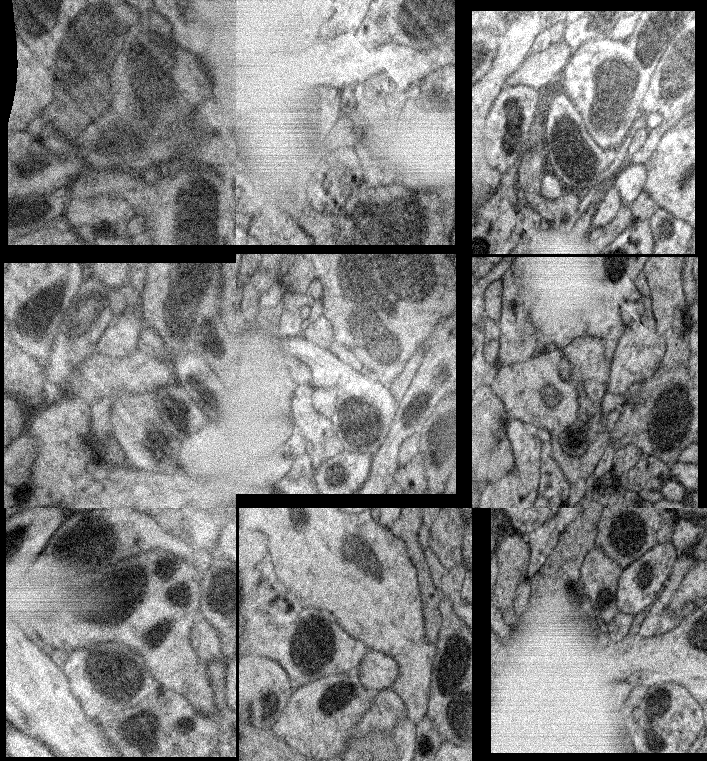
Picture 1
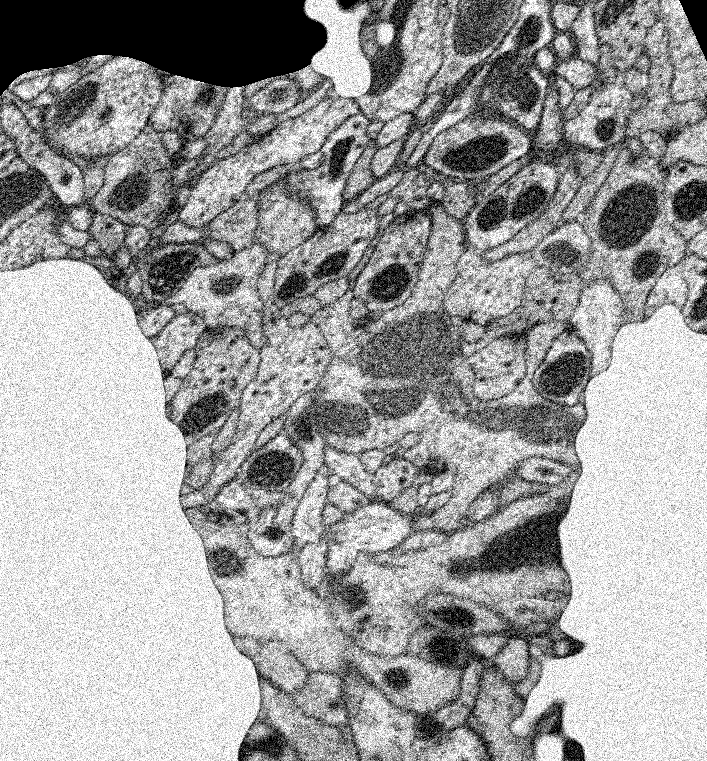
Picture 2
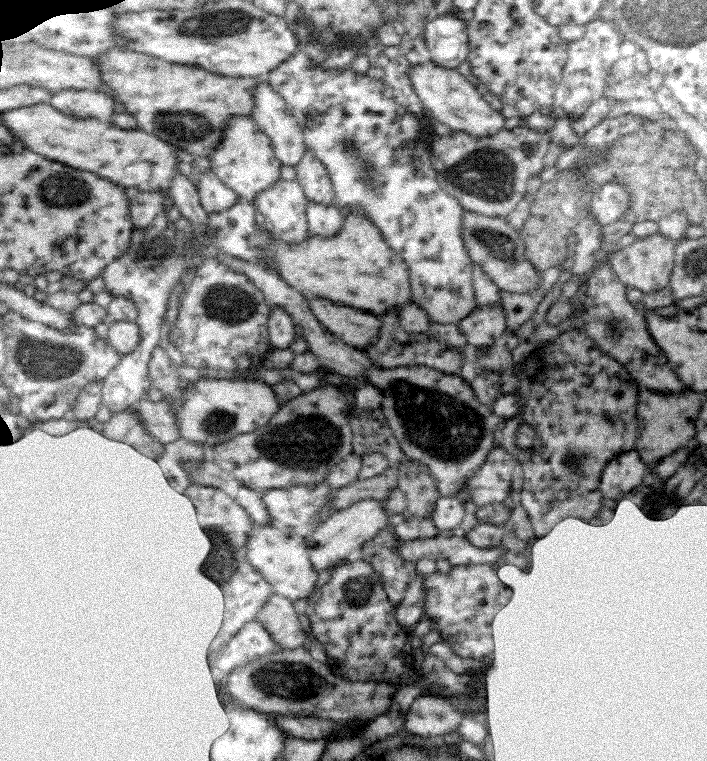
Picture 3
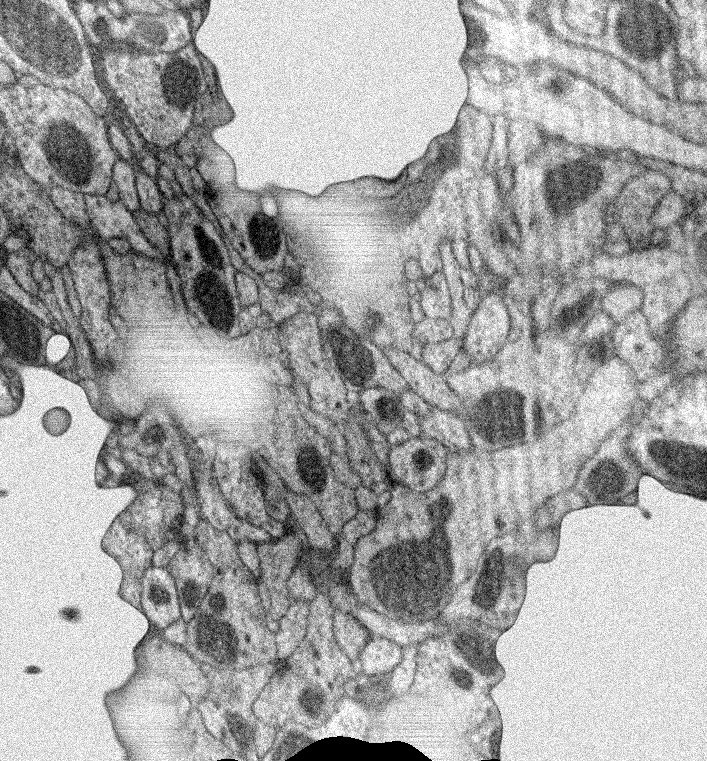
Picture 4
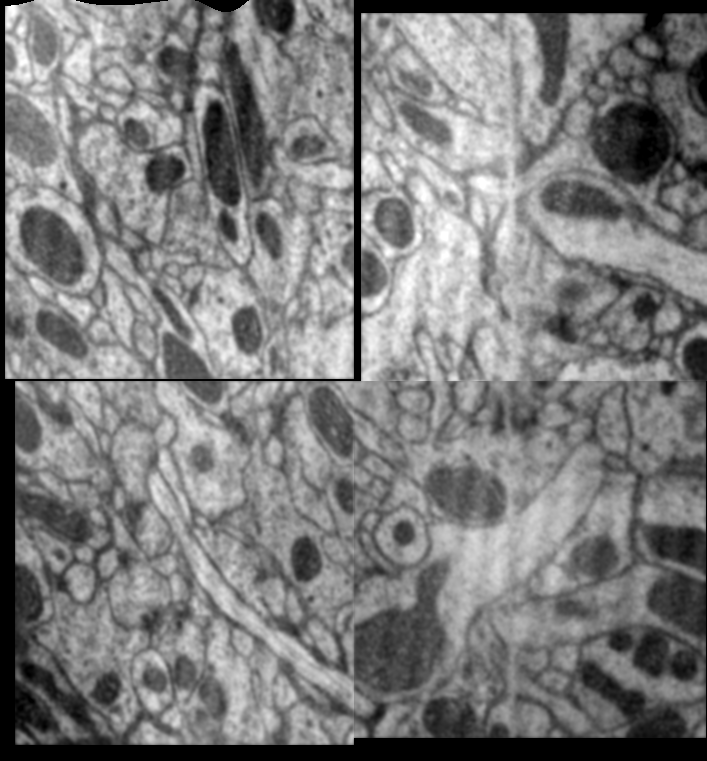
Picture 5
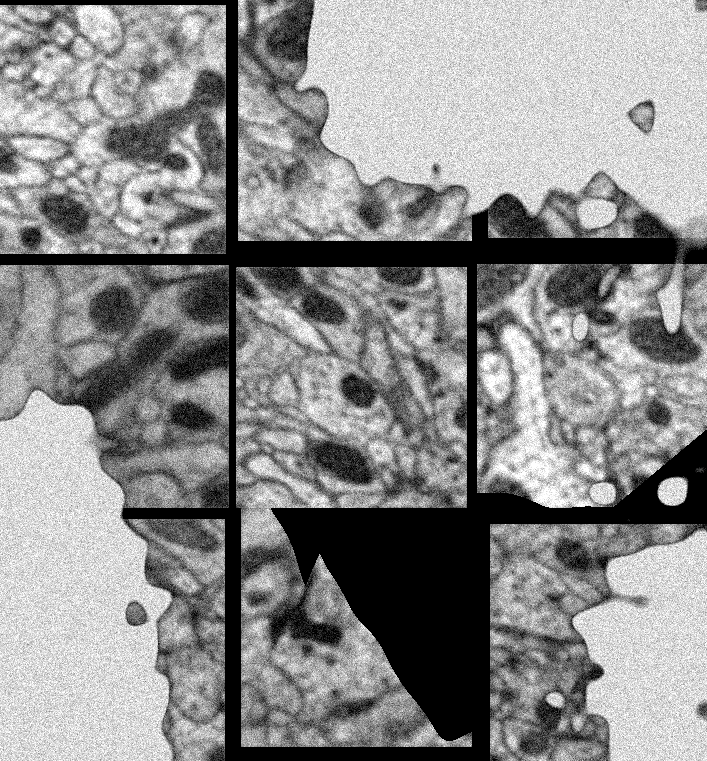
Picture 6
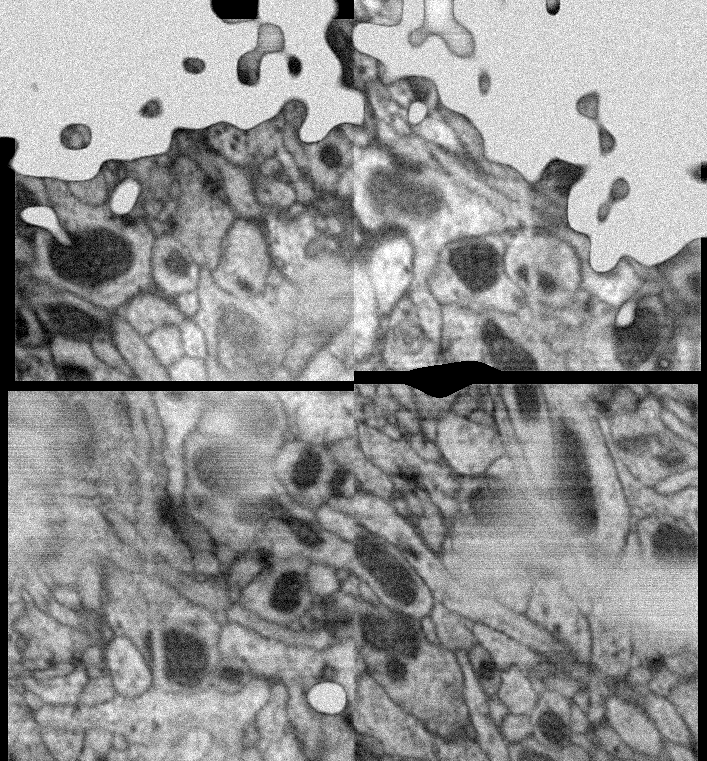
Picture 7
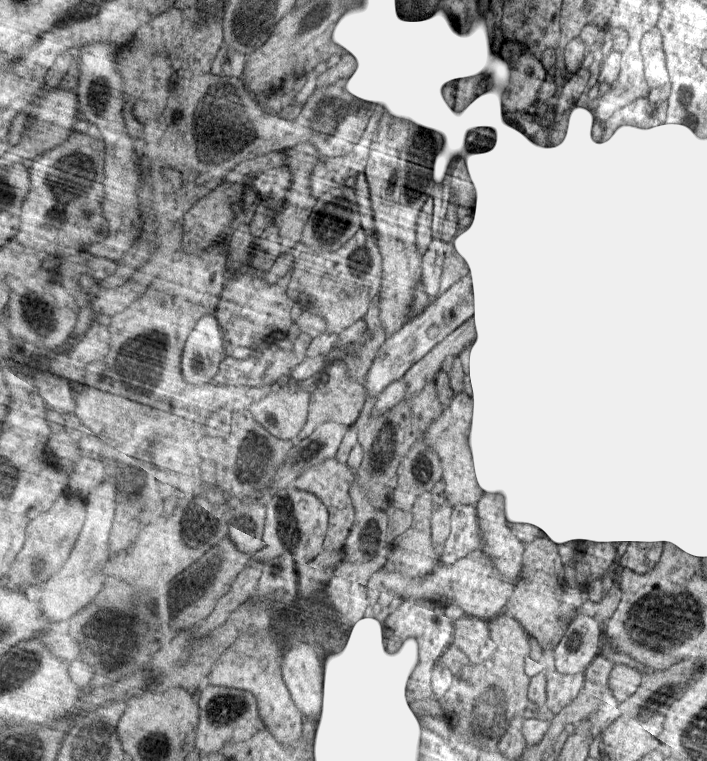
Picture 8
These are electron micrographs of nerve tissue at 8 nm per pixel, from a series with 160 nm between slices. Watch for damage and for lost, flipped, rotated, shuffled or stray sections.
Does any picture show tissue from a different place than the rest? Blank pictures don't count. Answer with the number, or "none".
3

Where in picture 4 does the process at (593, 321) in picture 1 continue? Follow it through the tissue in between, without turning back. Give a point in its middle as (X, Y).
(111, 220)

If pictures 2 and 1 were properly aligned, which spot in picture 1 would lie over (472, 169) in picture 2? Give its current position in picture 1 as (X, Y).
(557, 141)

